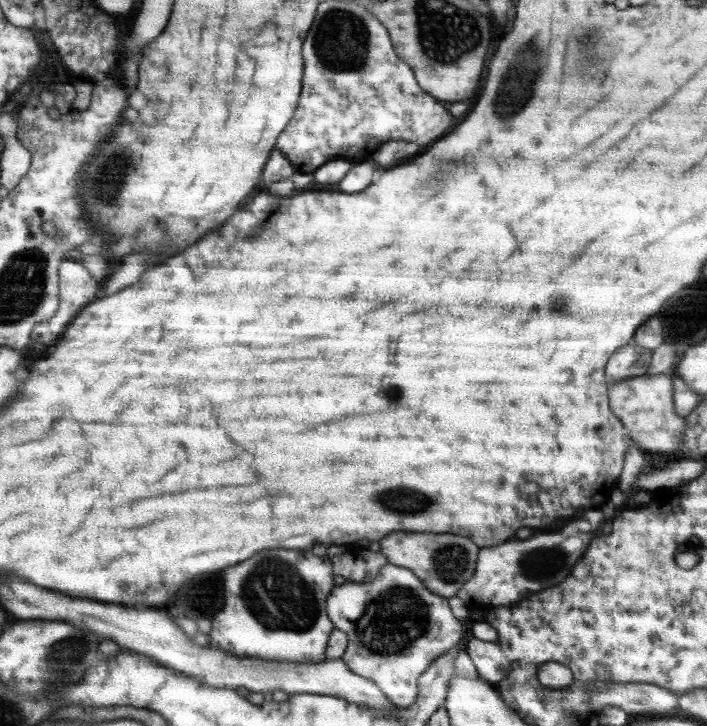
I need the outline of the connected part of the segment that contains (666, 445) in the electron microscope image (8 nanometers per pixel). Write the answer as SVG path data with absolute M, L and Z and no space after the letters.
M642 375L610 384L610 406L618 419L630 429L634 443L643 450L661 454L675 454L682 445L686 431L686 417L678 416L674 404L673 378Z

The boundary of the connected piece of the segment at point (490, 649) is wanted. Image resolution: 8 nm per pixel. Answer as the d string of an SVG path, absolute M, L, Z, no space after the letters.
M470 636L465 642L465 649L477 665L478 676L484 681L495 685L508 676L510 661L497 642L484 642Z

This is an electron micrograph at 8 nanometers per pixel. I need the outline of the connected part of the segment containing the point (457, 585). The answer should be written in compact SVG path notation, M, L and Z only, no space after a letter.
M394 532L394 536L386 536L386 540L380 540L382 554L389 559L390 564L400 566L416 573L418 577L438 596L450 599L457 596L458 591L465 586L466 580L472 578L476 570L476 558L481 547L478 548L474 542L470 542L464 536L454 534L418 534L418 532Z

